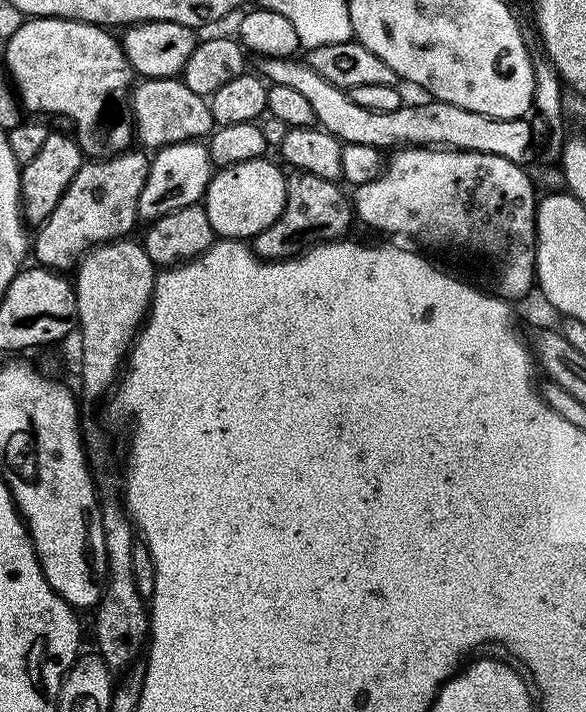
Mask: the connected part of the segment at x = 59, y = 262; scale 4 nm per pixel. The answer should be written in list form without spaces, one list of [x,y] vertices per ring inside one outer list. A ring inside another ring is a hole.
[[[129,150],[120,153],[119,156],[107,158],[89,159],[74,174],[74,182],[58,198],[58,206],[54,206],[54,214],[46,218],[44,223],[35,229],[34,239],[31,241],[30,248],[34,253],[35,263],[42,268],[51,268],[52,271],[61,274],[68,274],[79,265],[80,257],[84,253],[97,248],[100,244],[109,244],[111,240],[123,240],[129,235],[128,232],[135,224],[138,224],[140,211],[138,210],[138,198],[142,198],[142,186],[146,186],[148,177],[149,157],[143,151]]]

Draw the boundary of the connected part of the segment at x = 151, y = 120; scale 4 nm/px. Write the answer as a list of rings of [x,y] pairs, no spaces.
[[[180,78],[141,79],[130,93],[130,103],[138,140],[145,144],[145,149],[159,150],[168,144],[181,144],[187,140],[200,142],[211,136],[217,127],[208,100],[194,94],[194,90],[190,90],[190,86],[186,86]]]

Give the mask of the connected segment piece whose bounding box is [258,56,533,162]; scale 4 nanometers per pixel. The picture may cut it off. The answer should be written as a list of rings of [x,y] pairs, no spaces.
[[[263,57],[259,61],[259,75],[269,85],[290,86],[298,90],[310,101],[310,106],[316,115],[316,124],[325,132],[334,134],[344,144],[358,143],[363,146],[372,146],[379,150],[396,150],[401,146],[410,148],[442,148],[457,152],[477,152],[478,154],[498,154],[498,158],[510,158],[517,162],[523,161],[529,155],[533,147],[531,138],[531,126],[524,118],[490,118],[486,114],[474,114],[474,110],[462,110],[462,106],[447,104],[441,100],[429,99],[428,104],[405,103],[398,110],[383,112],[382,110],[366,110],[366,106],[358,106],[358,102],[352,100],[351,95],[345,89],[334,86],[322,78],[312,68],[311,63],[300,61],[300,58],[270,58]]]

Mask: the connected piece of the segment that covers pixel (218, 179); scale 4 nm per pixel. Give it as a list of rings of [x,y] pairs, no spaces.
[[[271,159],[238,162],[229,168],[219,169],[208,182],[204,192],[202,207],[206,210],[206,218],[210,218],[210,226],[217,237],[225,240],[251,241],[262,230],[266,230],[282,214],[286,202],[286,172],[279,163],[271,164]]]

